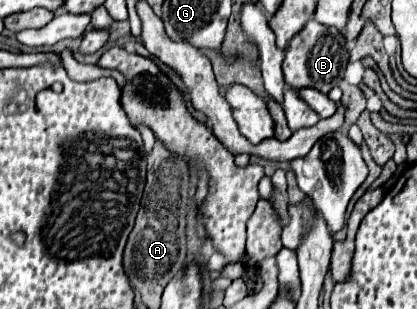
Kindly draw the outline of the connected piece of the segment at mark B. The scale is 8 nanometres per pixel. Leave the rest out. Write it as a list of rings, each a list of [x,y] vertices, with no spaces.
[[[308,20],[304,30],[286,48],[282,70],[284,70],[284,80],[292,90],[314,88],[322,94],[328,94],[344,78],[346,64],[348,64],[348,50],[340,30],[318,24],[316,20]]]

